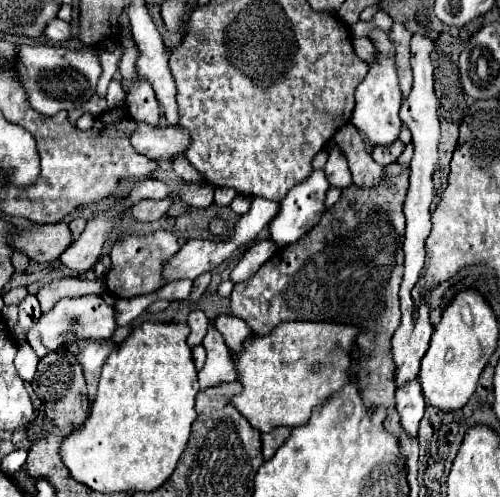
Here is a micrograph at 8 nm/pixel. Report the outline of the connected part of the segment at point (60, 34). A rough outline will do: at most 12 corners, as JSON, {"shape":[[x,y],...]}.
{"shape":[[54,18],[46,34],[56,44],[72,38],[70,24]]}

